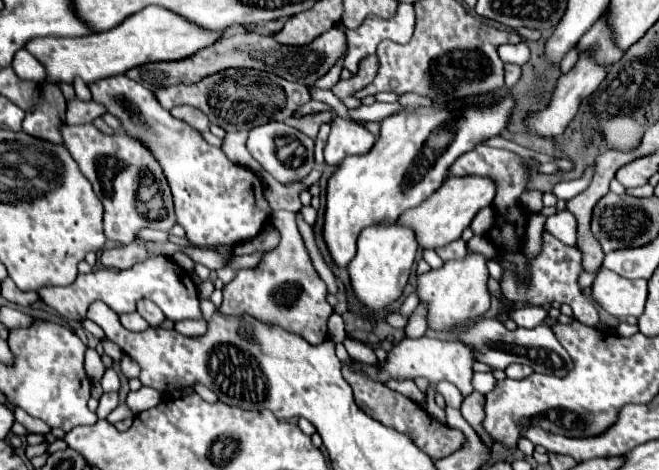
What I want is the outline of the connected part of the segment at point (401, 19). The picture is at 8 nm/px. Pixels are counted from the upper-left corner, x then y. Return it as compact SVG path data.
M401 3L397 13L391 19L365 19L359 29L347 31L349 51L343 61L343 69L349 69L351 75L357 73L359 61L373 55L375 47L383 39L391 39L395 43L407 43L413 35L415 11L413 5Z

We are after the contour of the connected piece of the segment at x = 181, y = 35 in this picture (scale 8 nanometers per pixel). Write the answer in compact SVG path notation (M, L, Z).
M151 5L139 13L135 13L133 17L127 17L127 21L123 21L121 25L117 25L111 31L103 31L103 33L95 33L95 35L87 35L87 37L47 37L47 39L35 39L29 41L25 45L25 49L37 57L45 69L47 69L47 83L57 83L57 79L61 79L63 83L73 83L73 77L81 77L85 83L93 83L105 77L113 77L113 75L121 75L127 69L135 67L135 65L143 65L143 63L151 63L151 61L179 61L183 57L191 57L191 53L197 53L203 47L211 47L213 41L219 41L219 37L223 37L225 31L209 31L203 29L199 25L195 25L193 21L187 21L185 17L179 17L177 13L171 13L169 9Z

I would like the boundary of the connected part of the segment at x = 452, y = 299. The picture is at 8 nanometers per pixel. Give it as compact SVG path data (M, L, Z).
M469 251L459 261L445 261L441 269L431 269L417 279L419 299L429 307L429 327L435 331L455 331L457 327L481 317L489 309L489 289L487 289L487 257Z

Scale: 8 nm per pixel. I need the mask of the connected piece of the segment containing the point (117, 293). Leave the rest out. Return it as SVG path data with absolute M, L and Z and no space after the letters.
M147 259L133 265L127 271L113 271L113 269L91 271L87 275L77 275L77 279L67 287L43 287L39 289L39 295L51 309L55 309L65 319L73 321L83 321L87 307L93 301L103 301L115 313L121 315L121 313L133 313L139 299L151 299L153 303L157 303L171 321L201 319L197 287L191 275L183 271L173 259Z

